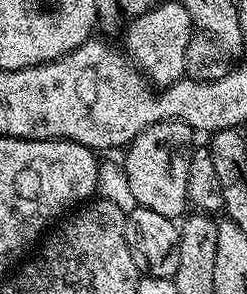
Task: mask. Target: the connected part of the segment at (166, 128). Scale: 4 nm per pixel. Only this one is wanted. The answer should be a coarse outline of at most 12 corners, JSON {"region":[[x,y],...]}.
{"region":[[156,122],[124,151],[137,205],[177,220],[189,206],[195,132]]}

